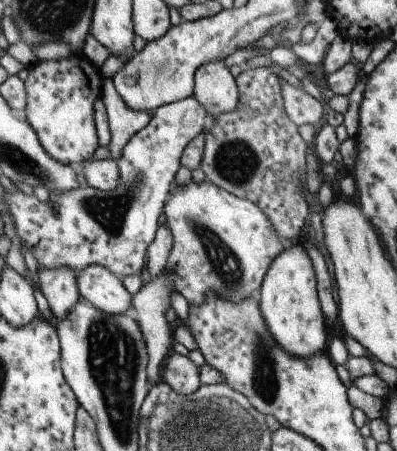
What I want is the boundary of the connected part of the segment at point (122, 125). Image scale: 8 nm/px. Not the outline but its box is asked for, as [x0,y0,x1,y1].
[101,78,151,161]

